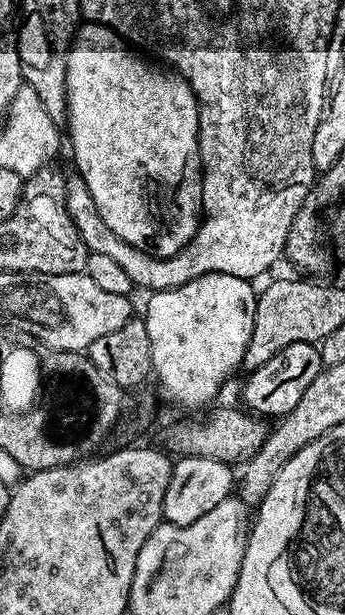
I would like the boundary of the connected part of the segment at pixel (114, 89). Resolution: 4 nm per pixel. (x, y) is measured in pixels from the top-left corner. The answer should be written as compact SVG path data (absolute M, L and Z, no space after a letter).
M87 22L79 26L78 33L74 37L74 46L70 48L68 57L68 77L66 78L66 117L68 128L70 127L70 147L74 150L74 163L77 174L88 185L88 193L92 193L92 201L96 201L96 209L100 217L104 217L104 225L120 237L141 251L149 251L159 259L167 259L176 254L195 233L198 232L198 224L202 215L202 159L198 155L198 99L190 87L188 80L173 70L157 71L149 67L141 54L133 55L125 46L114 47L120 43L119 36L110 30L109 26L100 23Z

